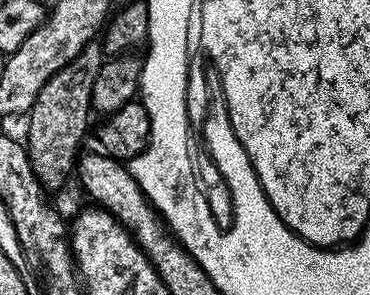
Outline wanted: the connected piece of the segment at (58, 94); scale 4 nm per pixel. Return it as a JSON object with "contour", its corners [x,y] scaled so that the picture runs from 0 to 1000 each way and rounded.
{"contour":[[[251,149],[222,163],[168,244],[146,244],[114,312],[103,312],[103,339],[92,339],[86,369],[73,390],[76,468],[70,464],[70,505],[76,539],[92,569],[92,597],[103,597],[108,627],[122,647],[162,644],[192,607],[200,566],[219,519],[216,492],[227,481],[227,451],[238,441],[238,386],[251,383],[249,302],[254,271],[276,217],[286,207],[286,186],[268,153]]]}

